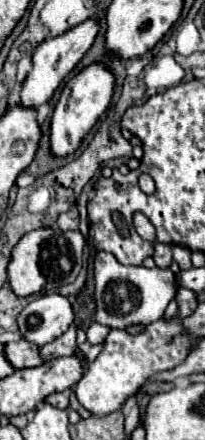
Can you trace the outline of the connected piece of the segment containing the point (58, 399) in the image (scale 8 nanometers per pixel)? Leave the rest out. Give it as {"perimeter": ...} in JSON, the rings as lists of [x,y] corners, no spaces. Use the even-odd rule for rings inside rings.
{"perimeter":[[[51,393],[49,397],[45,397],[45,403],[53,405],[53,407],[57,407],[57,409],[67,409],[69,397],[67,397],[67,393]]]}

